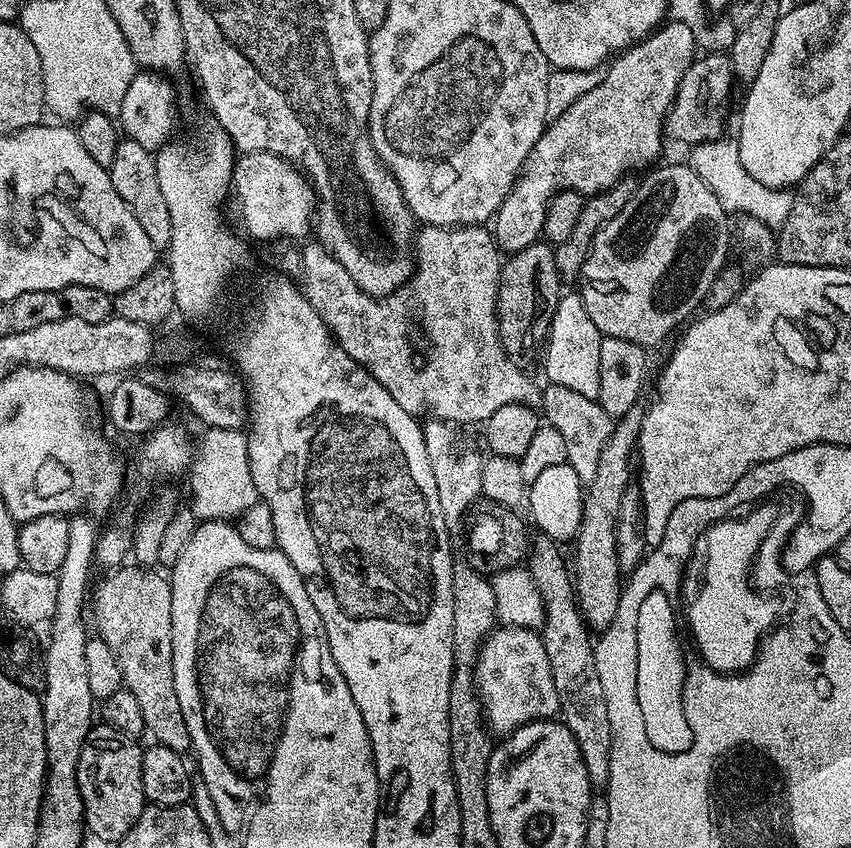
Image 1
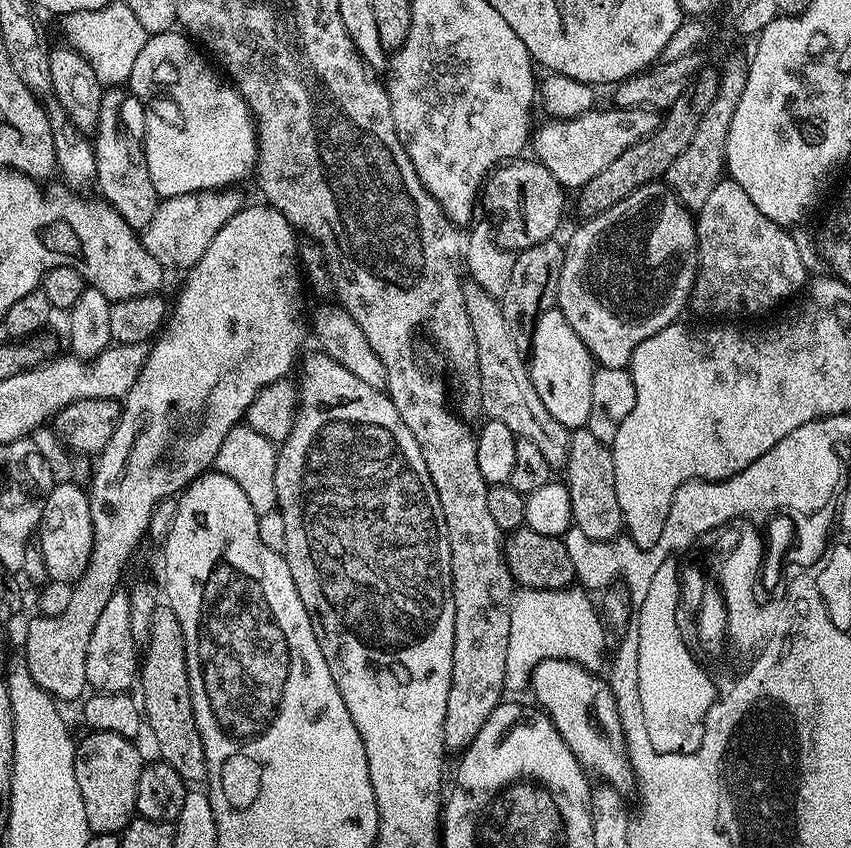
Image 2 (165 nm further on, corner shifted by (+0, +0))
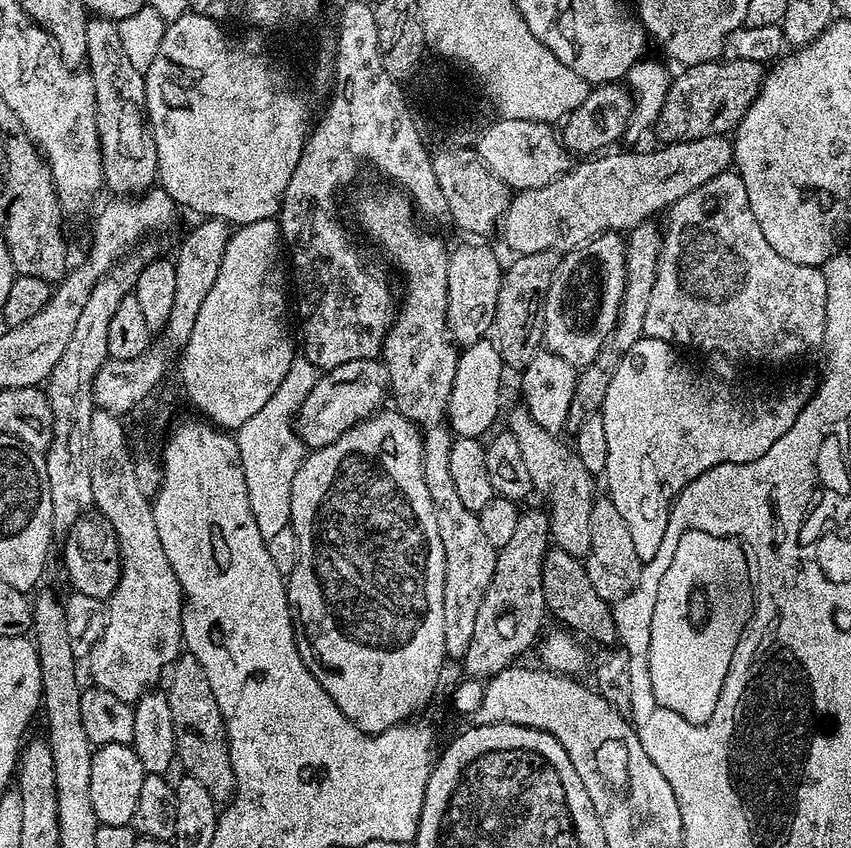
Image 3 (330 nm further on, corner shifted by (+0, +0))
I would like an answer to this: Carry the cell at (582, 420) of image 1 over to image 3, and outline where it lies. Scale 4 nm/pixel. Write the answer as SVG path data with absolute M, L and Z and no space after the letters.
M597 495L594 506L590 510L590 550L584 560L586 574L590 574L590 583L598 598L609 602L624 602L632 596L634 586L638 586L638 578L642 562L638 558L638 550L634 550L634 542L630 539L630 530L622 514L618 514L618 506L609 500L607 495Z

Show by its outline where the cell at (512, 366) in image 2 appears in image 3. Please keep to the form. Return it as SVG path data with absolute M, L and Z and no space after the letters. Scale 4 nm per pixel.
M517 406L508 416L507 431L514 434L526 470L532 479L532 487L537 493L548 499L548 530L553 545L566 554L574 554L581 558L587 557L590 550L590 510L594 506L598 489L594 474L582 466L582 458L571 447L560 441L559 435L542 430L538 422L523 406Z

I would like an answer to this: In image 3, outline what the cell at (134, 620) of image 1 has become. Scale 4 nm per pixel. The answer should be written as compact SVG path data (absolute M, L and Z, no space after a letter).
M181 654L176 657L166 676L166 693L170 702L171 717L174 718L174 742L176 743L175 759L184 767L187 775L198 778L210 798L218 802L231 800L236 793L234 770L228 757L228 735L222 722L222 714L218 710L218 702L214 702L214 690L210 690L210 681L206 678L206 670L193 656Z

